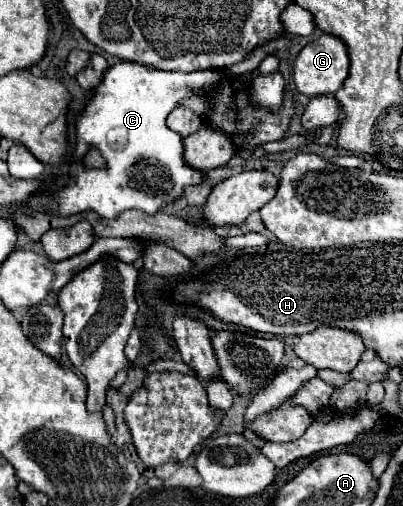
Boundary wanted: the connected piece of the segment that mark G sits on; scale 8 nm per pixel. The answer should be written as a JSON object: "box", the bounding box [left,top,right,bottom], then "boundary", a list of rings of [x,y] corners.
{"box":[294,34,350,98],"boundary":[[[322,34],[316,40],[312,40],[310,44],[306,44],[296,58],[296,64],[294,64],[296,90],[308,98],[334,94],[342,86],[342,82],[348,78],[348,66],[350,66],[350,60],[348,60],[344,42],[336,36]]]}

